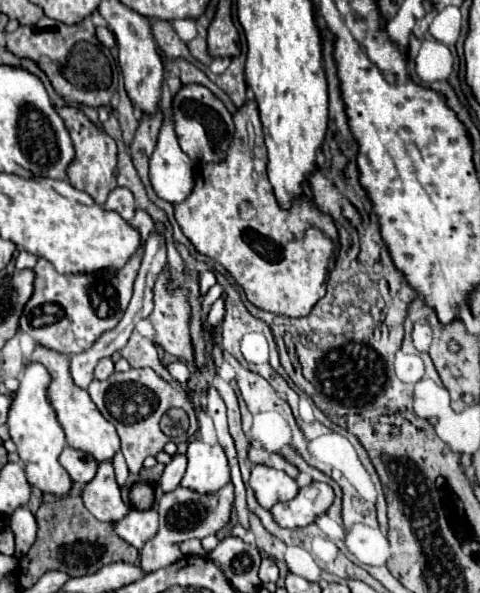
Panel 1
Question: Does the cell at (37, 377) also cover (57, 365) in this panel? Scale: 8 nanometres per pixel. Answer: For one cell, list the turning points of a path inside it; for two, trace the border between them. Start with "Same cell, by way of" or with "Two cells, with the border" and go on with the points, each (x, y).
Two cells, with the border (26, 366), (32, 363), (41, 363), (51, 373), (51, 381), (47, 388), (47, 398), (64, 430), (67, 446)

